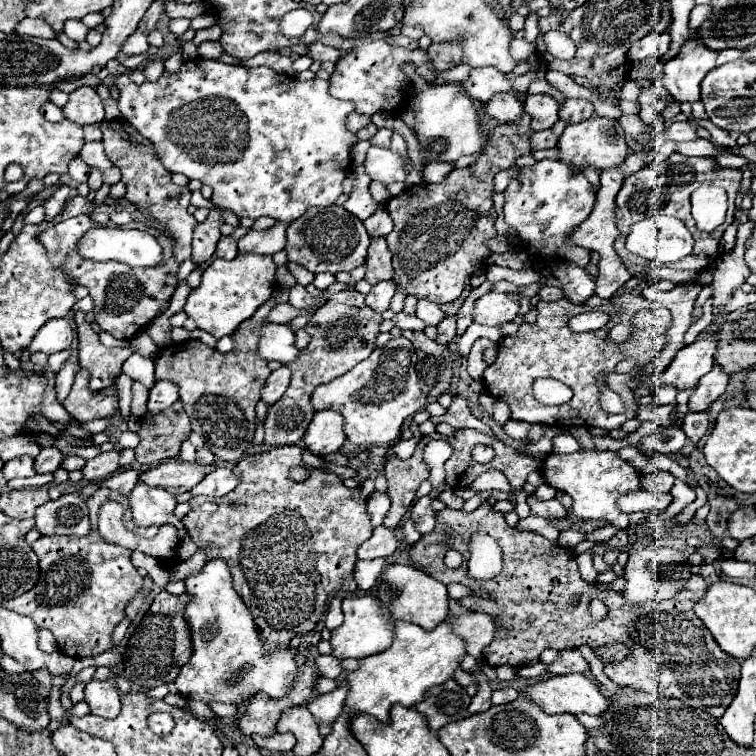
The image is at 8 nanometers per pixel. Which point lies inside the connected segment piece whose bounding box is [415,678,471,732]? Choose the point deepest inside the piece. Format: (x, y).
(443, 704)

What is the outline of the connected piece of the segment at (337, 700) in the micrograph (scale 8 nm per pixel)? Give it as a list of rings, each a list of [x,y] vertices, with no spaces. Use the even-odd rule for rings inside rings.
[[[343,683],[337,690],[329,694],[319,694],[307,702],[307,710],[313,714],[323,738],[331,734],[331,724],[341,714],[345,696],[347,696],[347,684]]]

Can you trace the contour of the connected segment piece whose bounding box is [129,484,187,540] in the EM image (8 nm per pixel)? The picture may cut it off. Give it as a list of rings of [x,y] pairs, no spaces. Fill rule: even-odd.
[[[137,484],[129,496],[129,506],[135,526],[163,526],[172,524],[179,531],[179,538],[187,533],[184,525],[173,514],[177,502],[175,496],[163,488],[149,488],[147,484]]]

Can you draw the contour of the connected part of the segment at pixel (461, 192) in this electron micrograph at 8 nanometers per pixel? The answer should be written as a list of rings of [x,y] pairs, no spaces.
[[[523,114],[517,122],[497,126],[471,166],[451,170],[451,174],[439,184],[421,182],[417,186],[409,186],[385,204],[395,222],[393,232],[387,234],[395,268],[393,282],[403,286],[405,296],[423,298],[435,304],[453,302],[461,296],[465,282],[473,272],[483,266],[483,260],[491,254],[485,240],[497,236],[491,198],[493,176],[511,168],[519,156],[531,154],[529,136],[533,130],[529,128],[529,122],[531,116]]]

